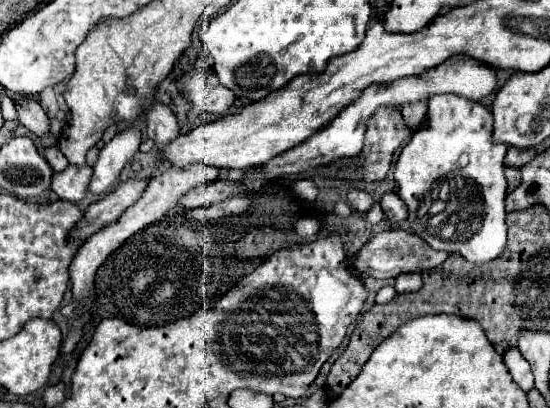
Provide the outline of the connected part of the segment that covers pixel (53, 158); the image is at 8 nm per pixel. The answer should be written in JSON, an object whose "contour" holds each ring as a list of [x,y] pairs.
{"contour":[[[55,146],[49,148],[49,150],[45,150],[43,156],[45,156],[45,160],[47,160],[47,164],[51,166],[53,172],[63,172],[69,166],[69,162],[63,158],[63,154]]]}

